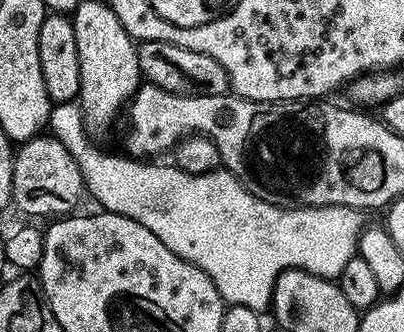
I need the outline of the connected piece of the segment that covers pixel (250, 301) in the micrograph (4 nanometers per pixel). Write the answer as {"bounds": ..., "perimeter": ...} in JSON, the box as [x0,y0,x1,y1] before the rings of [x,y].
{"bounds":[47,101,363,311],"perimeter":[[[63,101],[54,104],[49,110],[49,124],[47,129],[55,140],[59,143],[63,143],[63,147],[67,147],[67,151],[71,151],[75,163],[79,163],[79,171],[85,180],[85,187],[88,194],[91,197],[93,195],[97,199],[98,203],[101,204],[98,206],[100,206],[104,212],[121,213],[125,217],[141,221],[143,227],[147,227],[147,231],[151,231],[160,241],[162,241],[162,243],[167,247],[171,247],[171,251],[175,251],[175,255],[179,255],[187,263],[191,263],[195,267],[202,269],[215,283],[221,300],[225,302],[226,306],[246,305],[258,311],[268,310],[273,299],[273,288],[277,282],[277,277],[284,269],[302,269],[303,271],[314,273],[320,277],[337,279],[340,278],[346,263],[349,262],[351,258],[358,256],[357,240],[361,238],[363,222],[361,222],[362,214],[356,209],[352,209],[346,205],[302,205],[300,207],[286,207],[281,203],[264,201],[262,197],[257,197],[253,193],[250,193],[248,189],[242,186],[239,178],[224,167],[214,169],[212,173],[188,173],[187,171],[178,169],[176,164],[173,163],[169,163],[169,165],[153,165],[157,163],[142,163],[140,160],[134,159],[129,155],[124,155],[125,157],[116,157],[113,153],[103,153],[101,150],[95,149],[92,143],[89,142],[90,134],[85,128],[81,107],[77,101]]]}

